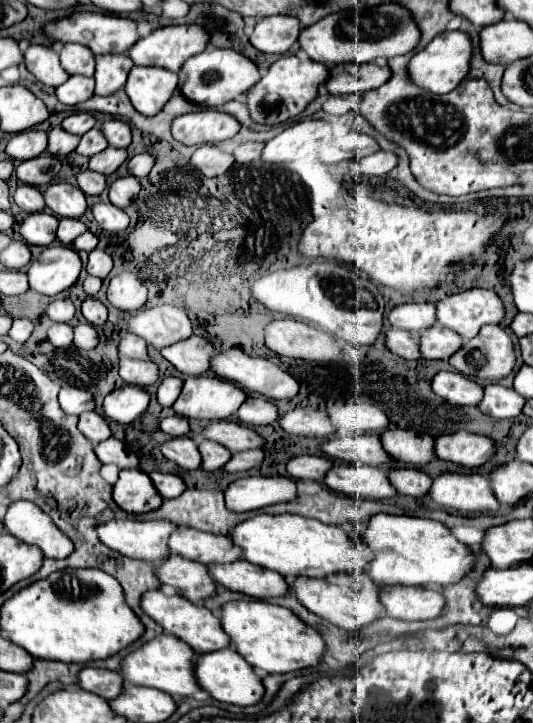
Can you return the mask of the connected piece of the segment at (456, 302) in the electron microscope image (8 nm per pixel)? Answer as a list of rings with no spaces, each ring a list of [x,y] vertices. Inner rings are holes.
[[[469,289],[437,301],[437,323],[453,329],[465,341],[475,337],[485,323],[499,325],[505,305],[495,291]]]

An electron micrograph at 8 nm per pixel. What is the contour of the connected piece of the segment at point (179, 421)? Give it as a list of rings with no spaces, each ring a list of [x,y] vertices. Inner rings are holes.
[[[173,415],[167,419],[161,419],[161,429],[171,437],[183,437],[189,433],[189,421],[179,415]]]

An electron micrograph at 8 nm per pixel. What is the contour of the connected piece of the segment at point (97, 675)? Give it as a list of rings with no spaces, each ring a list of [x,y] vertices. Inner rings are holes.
[[[85,667],[79,673],[79,687],[105,697],[107,701],[113,701],[123,691],[123,677],[117,671]]]

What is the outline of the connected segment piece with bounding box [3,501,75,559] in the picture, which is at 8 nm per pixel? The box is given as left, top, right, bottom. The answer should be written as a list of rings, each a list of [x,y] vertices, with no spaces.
[[[17,501],[7,509],[5,529],[29,545],[37,545],[45,557],[65,559],[73,553],[73,541],[31,501]]]

